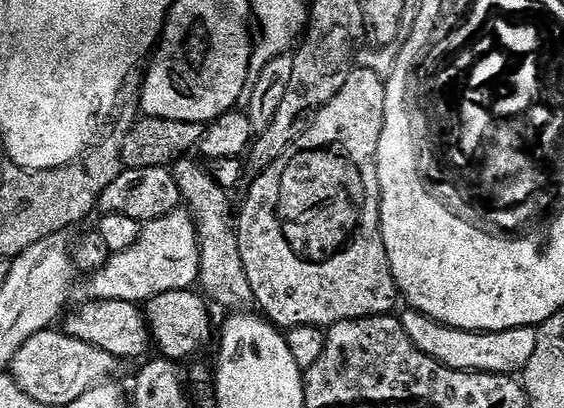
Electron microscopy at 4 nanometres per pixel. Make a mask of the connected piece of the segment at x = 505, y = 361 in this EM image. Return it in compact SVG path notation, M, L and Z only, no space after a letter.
M407 308L405 312L406 314L401 314L400 320L404 331L408 331L408 339L412 339L412 343L416 343L416 347L424 351L424 355L450 369L469 373L518 375L526 368L528 359L532 359L532 351L536 351L538 331L534 327L516 327L503 333L473 333L441 325L436 319L411 308Z

